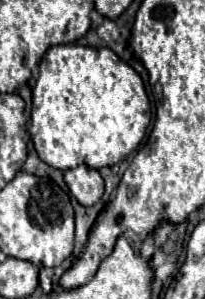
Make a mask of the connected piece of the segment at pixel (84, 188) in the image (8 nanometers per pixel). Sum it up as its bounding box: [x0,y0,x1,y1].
[65,165,105,207]

